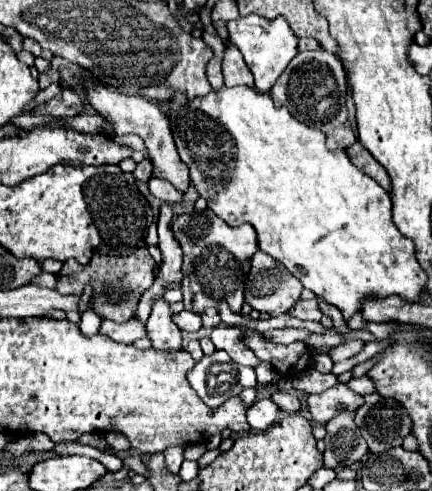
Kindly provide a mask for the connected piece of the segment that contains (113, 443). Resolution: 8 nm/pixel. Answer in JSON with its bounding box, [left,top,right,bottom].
[104,432,128,452]

